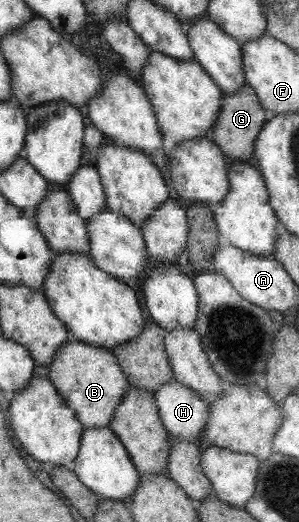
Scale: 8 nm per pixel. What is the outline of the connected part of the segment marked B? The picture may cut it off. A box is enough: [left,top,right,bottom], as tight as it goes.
[47,339,129,428]

